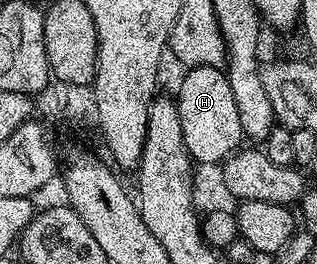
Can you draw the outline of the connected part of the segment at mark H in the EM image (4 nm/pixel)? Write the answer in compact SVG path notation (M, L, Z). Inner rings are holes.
M192 67L185 74L178 87L176 102L187 156L195 164L221 164L244 143L240 112L236 109L236 97L232 97L232 85L222 67Z

